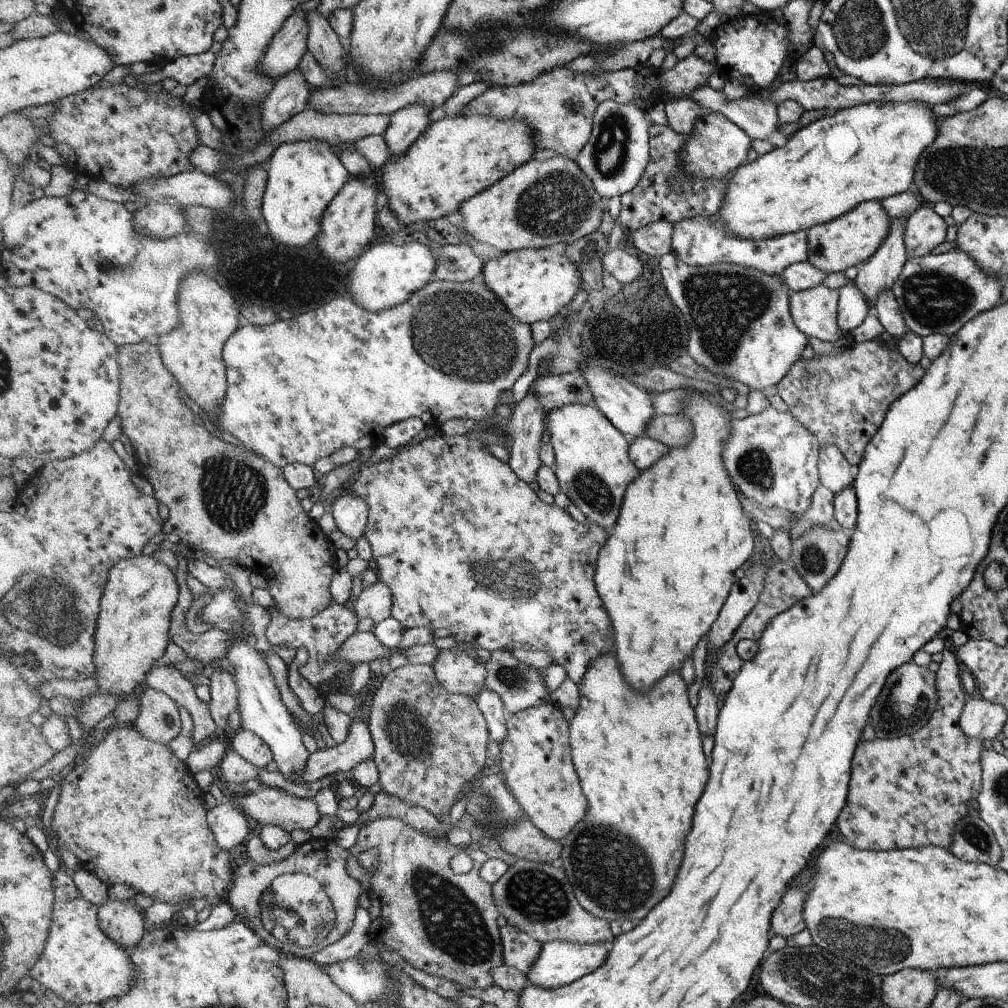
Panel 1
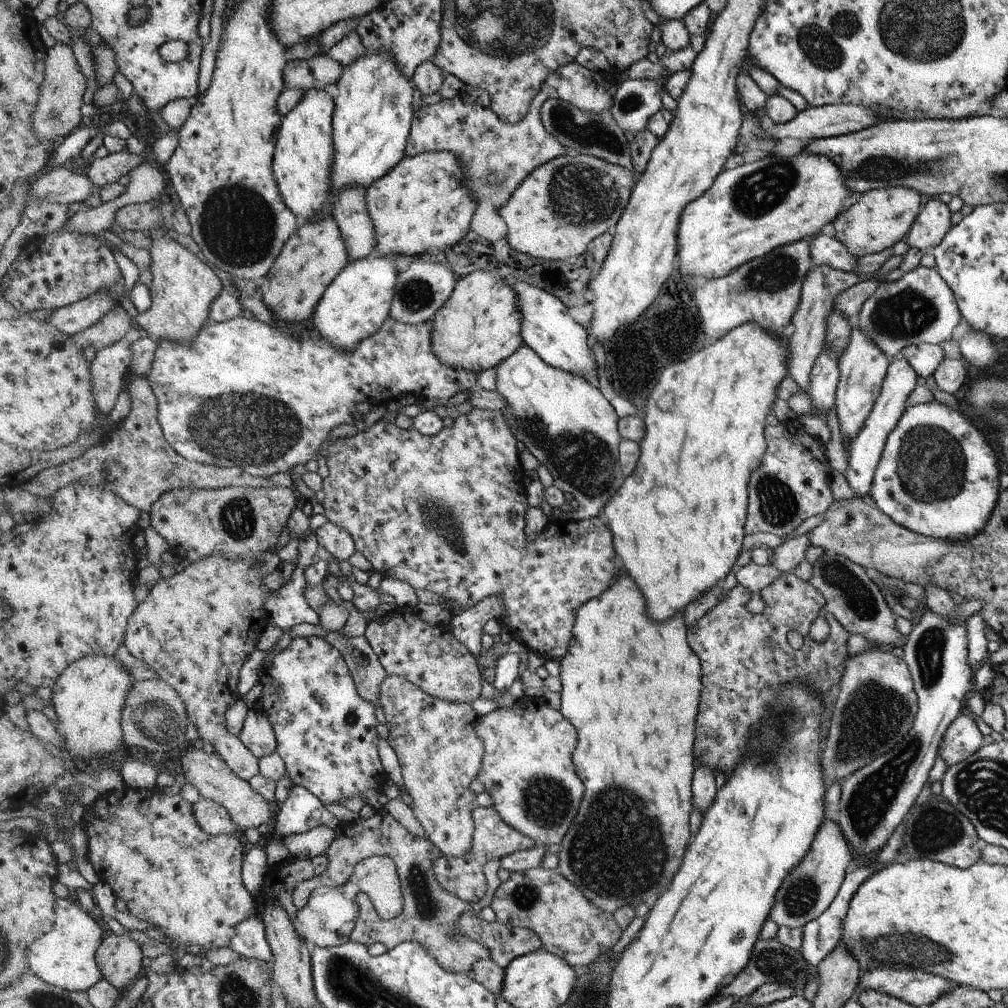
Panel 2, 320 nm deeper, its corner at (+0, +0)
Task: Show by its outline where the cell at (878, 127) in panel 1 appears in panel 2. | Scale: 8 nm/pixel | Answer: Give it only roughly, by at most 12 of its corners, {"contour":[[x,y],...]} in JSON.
{"contour":[[824,155],[726,169],[687,206],[680,274],[725,277],[846,208]]}

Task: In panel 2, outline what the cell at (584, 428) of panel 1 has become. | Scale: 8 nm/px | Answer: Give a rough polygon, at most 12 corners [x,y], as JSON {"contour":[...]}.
{"contour":[[526,344],[496,367],[519,444],[579,521],[625,482],[609,393]]}

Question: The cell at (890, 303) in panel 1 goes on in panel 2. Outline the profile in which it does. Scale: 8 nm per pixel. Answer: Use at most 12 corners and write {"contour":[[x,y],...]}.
{"contour":[[934,343],[910,345],[902,356],[925,379],[945,359]]}

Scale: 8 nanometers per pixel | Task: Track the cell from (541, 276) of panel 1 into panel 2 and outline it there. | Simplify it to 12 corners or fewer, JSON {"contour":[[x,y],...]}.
{"contour":[[458,278],[432,322],[441,362],[476,375],[524,344],[517,290]]}

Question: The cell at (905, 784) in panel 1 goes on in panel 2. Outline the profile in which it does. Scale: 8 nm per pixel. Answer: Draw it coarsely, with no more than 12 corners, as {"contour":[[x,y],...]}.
{"contour":[[936,583],[925,589],[928,609],[951,621],[966,621],[980,612],[985,600],[956,604],[952,594]]}

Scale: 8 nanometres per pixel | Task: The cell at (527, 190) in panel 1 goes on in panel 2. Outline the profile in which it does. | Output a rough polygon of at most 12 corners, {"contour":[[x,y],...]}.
{"contour":[[566,152],[498,211],[520,252],[578,258],[621,220],[632,169]]}

